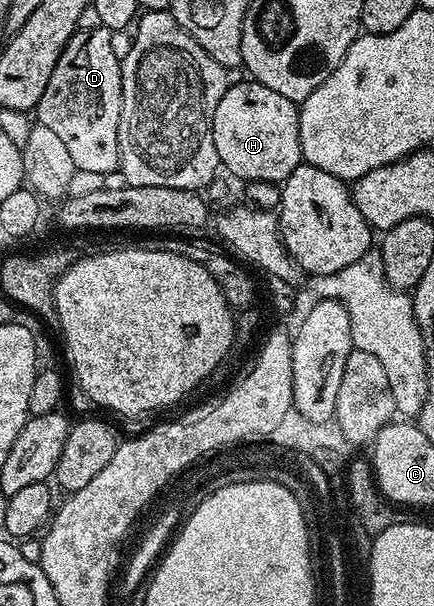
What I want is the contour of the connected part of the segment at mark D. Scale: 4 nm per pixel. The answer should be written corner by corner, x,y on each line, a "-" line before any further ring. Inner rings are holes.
101,26
76,31
62,50
50,82
46,82
46,94
42,94
34,109
38,124
59,137
76,168
100,173
120,167
118,122
122,110
122,60
118,52
116,56
112,38
113,33

